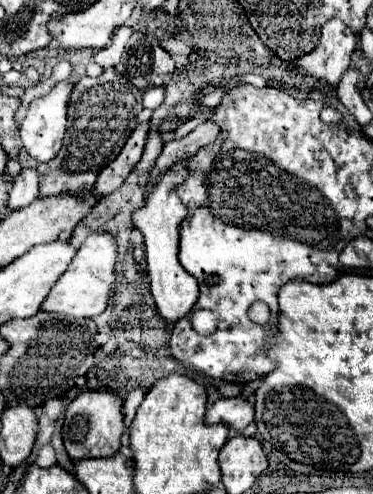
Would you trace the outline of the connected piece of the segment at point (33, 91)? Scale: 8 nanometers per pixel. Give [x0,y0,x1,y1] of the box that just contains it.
[16,78,56,126]

